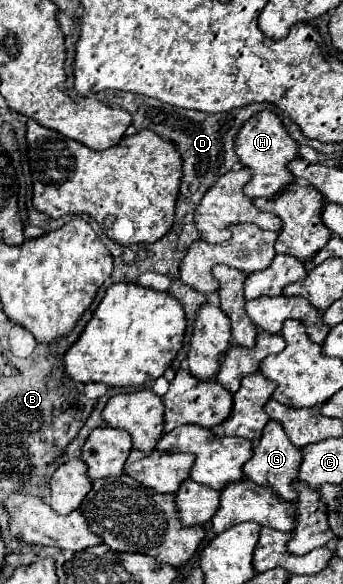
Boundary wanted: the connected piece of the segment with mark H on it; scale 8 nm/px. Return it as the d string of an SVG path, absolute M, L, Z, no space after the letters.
M261 111L253 115L237 133L235 139L235 153L243 167L251 171L251 179L245 183L247 197L271 197L281 191L285 185L291 183L293 175L287 169L287 163L295 157L297 159L297 143L287 135L281 119L271 111Z

